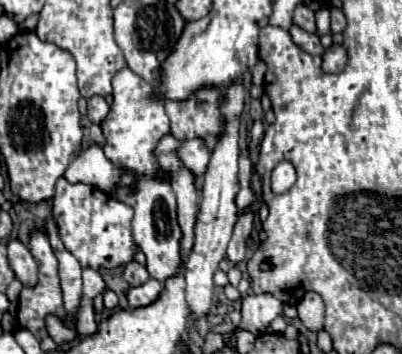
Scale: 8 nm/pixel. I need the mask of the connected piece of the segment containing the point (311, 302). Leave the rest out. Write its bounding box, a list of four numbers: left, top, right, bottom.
[296,292,324,332]

